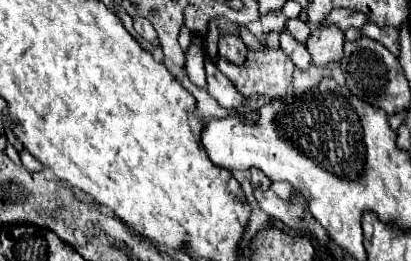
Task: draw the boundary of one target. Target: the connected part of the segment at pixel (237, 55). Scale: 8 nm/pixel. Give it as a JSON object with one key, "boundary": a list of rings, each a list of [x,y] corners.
{"boundary":[[[232,33],[220,35],[220,39],[218,39],[218,53],[224,59],[228,59],[230,63],[236,63],[236,65],[244,63],[246,51],[248,49],[246,49],[246,45],[242,43],[242,39],[238,35],[232,35]]]}

